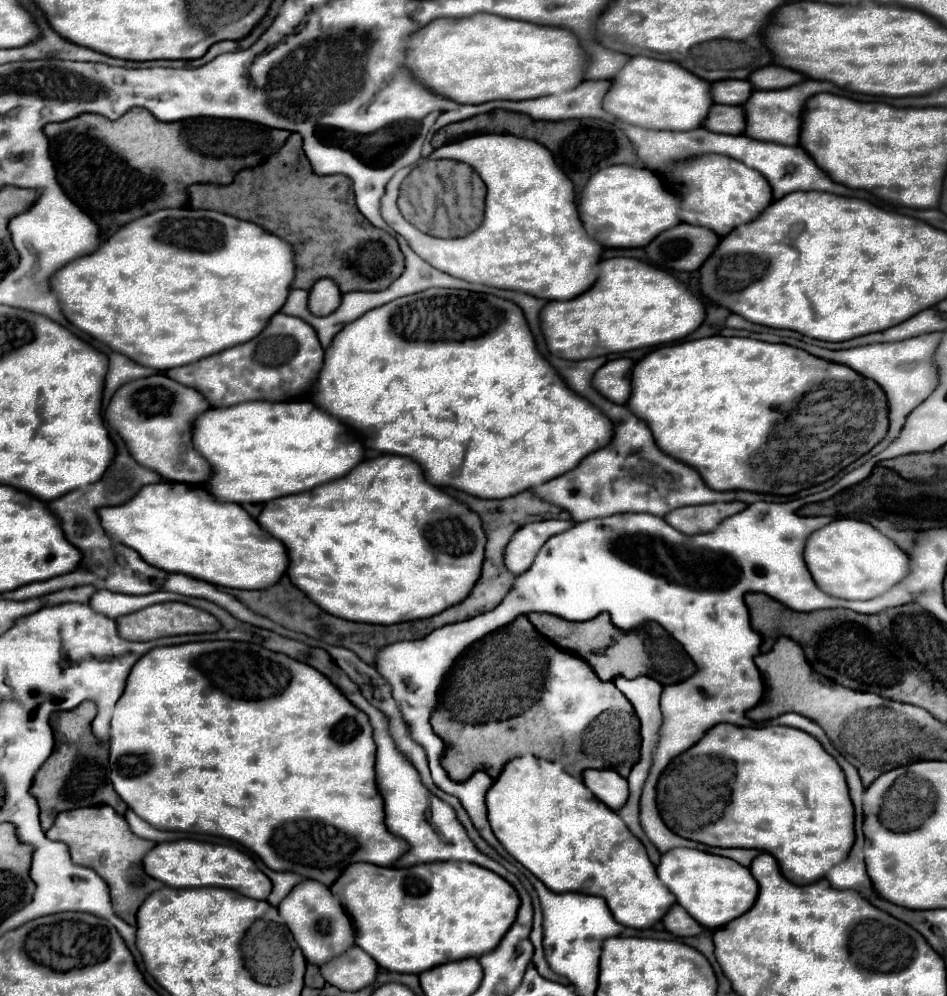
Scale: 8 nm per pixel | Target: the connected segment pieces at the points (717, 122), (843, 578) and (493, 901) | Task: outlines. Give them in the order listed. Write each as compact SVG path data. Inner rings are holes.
M714 104L704 120L704 128L712 132L744 132L744 110L740 106Z
M840 518L816 530L804 546L804 562L822 592L844 600L870 600L908 574L908 556L872 524Z
M360 862L346 868L340 874L340 880L330 886L330 892L352 918L356 944L364 948L378 966L404 974L420 974L446 962L464 960L468 956L480 958L494 950L504 932L512 926L512 918L516 918L520 906L518 892L502 876L468 862L428 862L410 868L380 868Z

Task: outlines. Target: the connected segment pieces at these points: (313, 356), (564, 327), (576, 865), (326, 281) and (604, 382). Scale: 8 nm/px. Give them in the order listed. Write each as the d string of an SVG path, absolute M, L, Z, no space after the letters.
M278 312L266 324L264 332L248 344L226 348L216 356L208 356L196 364L186 364L166 372L168 378L196 388L212 406L232 406L248 400L300 400L306 398L322 368L324 350L310 324L300 318Z
M608 258L600 260L596 284L566 302L548 302L540 310L540 330L544 334L548 352L566 360L586 360L606 354L620 354L636 348L652 348L676 342L694 332L704 320L702 302L672 274L636 258Z
M520 756L510 760L486 792L488 822L494 836L524 868L552 892L604 896L614 920L630 928L650 928L676 902L660 884L654 864L620 816L560 766Z
M320 278L310 288L308 310L314 316L328 316L330 312L334 312L340 306L340 300L342 300L342 294L340 294L338 286L330 278Z
M628 358L610 360L596 370L596 376L592 378L592 386L614 404L626 404L632 394L632 386L628 378L632 366L634 362Z

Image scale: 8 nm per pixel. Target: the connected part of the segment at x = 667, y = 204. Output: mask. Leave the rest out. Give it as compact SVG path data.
M608 166L598 170L584 186L578 214L586 232L604 248L644 248L660 232L680 224L680 198L662 188L660 178L648 168Z

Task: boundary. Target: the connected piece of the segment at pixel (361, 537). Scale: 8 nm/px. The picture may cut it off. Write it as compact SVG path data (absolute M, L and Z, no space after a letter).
M388 454L376 456L376 458L360 462L356 468L352 468L352 472L348 472L348 476L342 476L340 480L332 480L330 484L316 486L310 492L300 492L300 494L270 500L270 502L264 504L264 508L262 508L262 512L256 520L258 520L260 526L266 528L266 532L272 532L272 536L276 536L280 542L284 542L284 546L288 550L288 558L290 558L286 574L290 576L292 584L296 588L300 588L304 594L308 594L308 598L314 604L318 604L324 612L334 614L334 616L344 618L344 620L352 620L352 622L398 624L398 622L422 620L422 618L434 616L434 614L462 602L470 594L472 586L480 578L480 566L484 562L486 536L484 536L478 514L472 512L466 504L454 500L452 496L448 496L440 488L426 482L420 466L414 460L406 458L406 456L388 456Z

